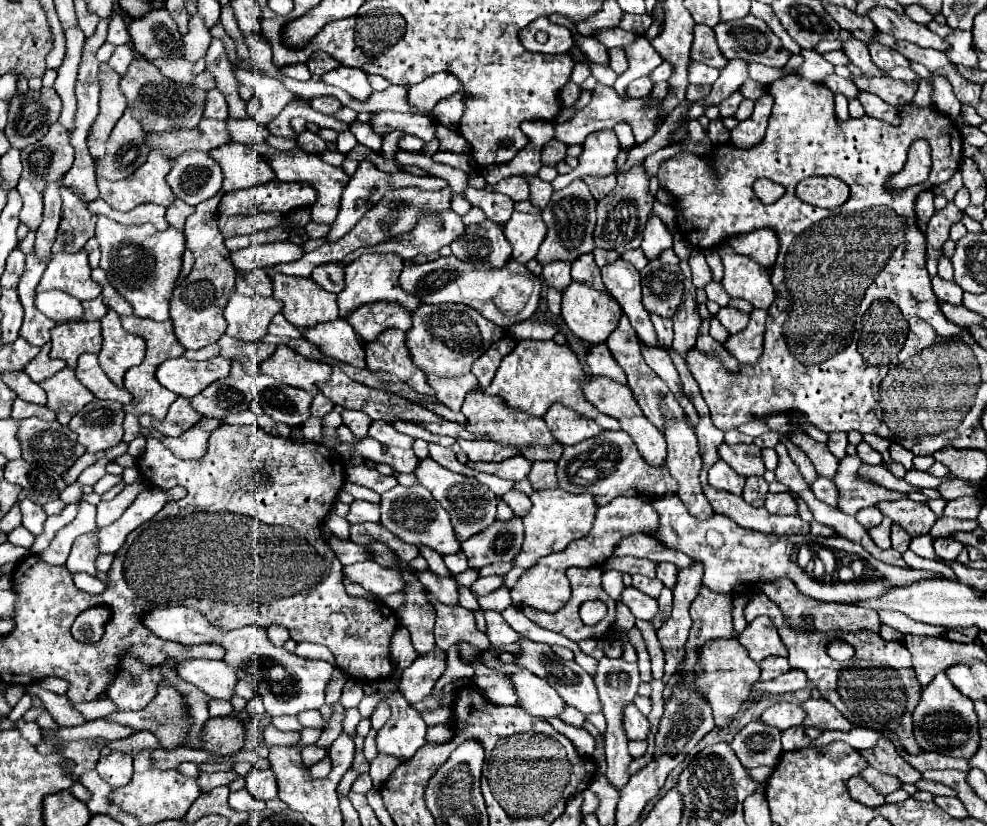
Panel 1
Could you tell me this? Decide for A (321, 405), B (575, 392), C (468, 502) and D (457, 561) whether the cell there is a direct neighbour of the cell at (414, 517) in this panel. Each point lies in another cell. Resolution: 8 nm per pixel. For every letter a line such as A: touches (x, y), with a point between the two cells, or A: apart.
A: apart
B: apart
C: touches (444, 509)
D: touches (452, 553)

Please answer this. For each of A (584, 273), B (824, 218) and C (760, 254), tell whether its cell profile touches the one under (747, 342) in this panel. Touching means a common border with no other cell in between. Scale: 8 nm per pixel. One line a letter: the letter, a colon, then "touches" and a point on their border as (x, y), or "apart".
A: apart
B: touches (763, 344)
C: apart

